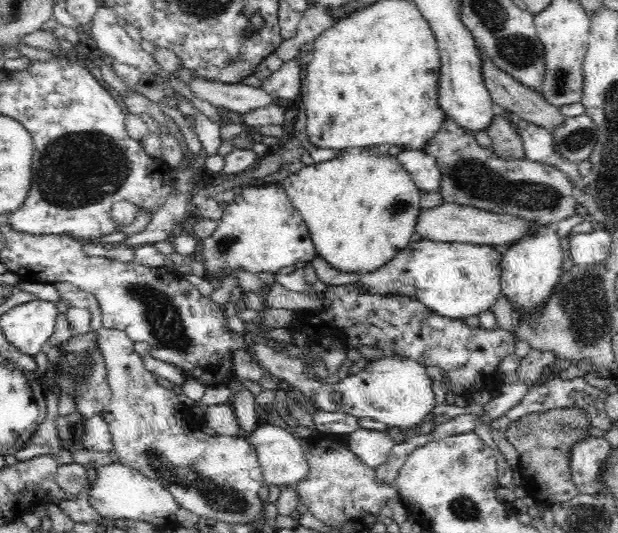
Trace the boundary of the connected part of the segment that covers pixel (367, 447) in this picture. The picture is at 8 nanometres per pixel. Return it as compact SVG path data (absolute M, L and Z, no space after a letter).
M360 427L349 435L347 443L352 452L360 458L360 462L374 470L387 461L391 449L395 447L388 433L368 431Z

